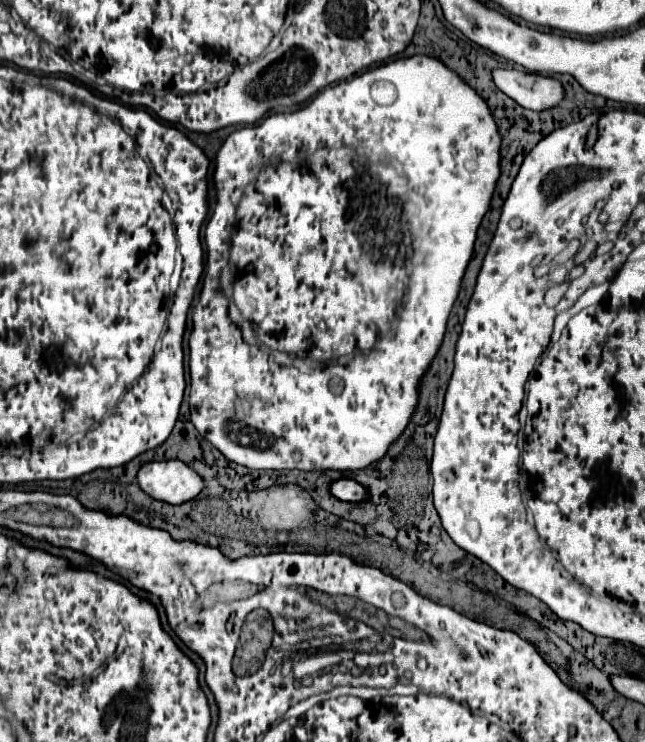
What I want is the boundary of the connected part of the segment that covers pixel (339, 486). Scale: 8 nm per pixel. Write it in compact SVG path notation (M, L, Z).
M348 477L332 481L330 483L330 493L340 501L362 501L362 499L368 497L366 489L358 481L348 479Z

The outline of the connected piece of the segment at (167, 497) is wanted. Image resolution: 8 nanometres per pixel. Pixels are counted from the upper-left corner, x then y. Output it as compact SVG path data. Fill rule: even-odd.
M178 459L144 463L136 481L146 495L172 505L190 501L204 487L200 475Z

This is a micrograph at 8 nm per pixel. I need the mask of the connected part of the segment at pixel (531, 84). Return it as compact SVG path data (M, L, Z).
M494 69L492 79L500 91L512 97L518 105L534 111L550 109L564 97L560 81L516 69Z

